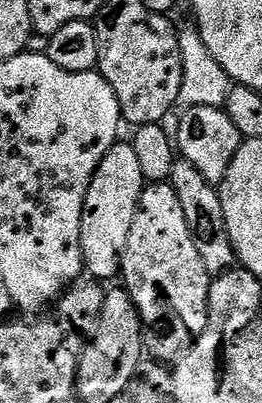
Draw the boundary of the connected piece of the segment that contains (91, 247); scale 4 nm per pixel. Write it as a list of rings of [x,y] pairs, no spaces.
[[[114,142],[107,157],[99,161],[95,177],[87,189],[81,222],[81,244],[85,271],[98,281],[116,280],[121,274],[121,258],[127,249],[127,233],[131,233],[131,221],[135,221],[137,206],[147,184],[143,169],[139,166],[139,156],[132,142]]]

